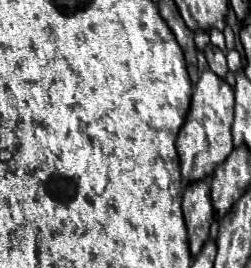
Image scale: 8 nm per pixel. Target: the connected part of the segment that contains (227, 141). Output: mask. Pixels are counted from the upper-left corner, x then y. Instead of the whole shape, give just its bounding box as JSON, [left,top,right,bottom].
[177,69,235,183]

